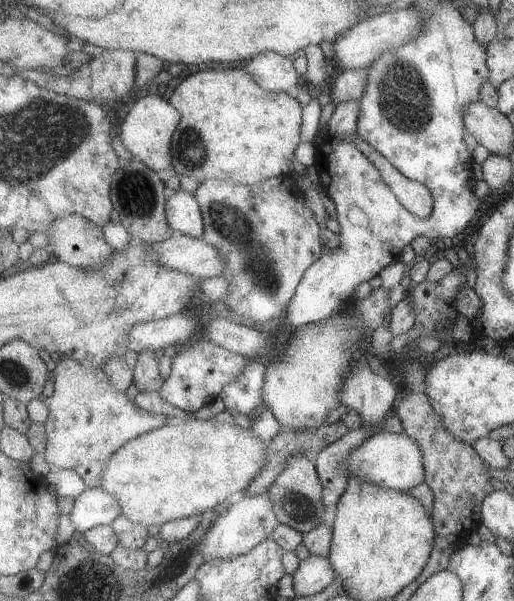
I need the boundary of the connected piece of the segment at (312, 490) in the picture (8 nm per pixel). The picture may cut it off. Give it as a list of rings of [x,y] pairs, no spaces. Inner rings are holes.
[[[301,451],[289,457],[285,471],[279,475],[268,491],[280,523],[295,528],[301,533],[309,533],[333,517],[333,513],[323,501],[323,483],[316,469],[316,462],[303,455]]]

